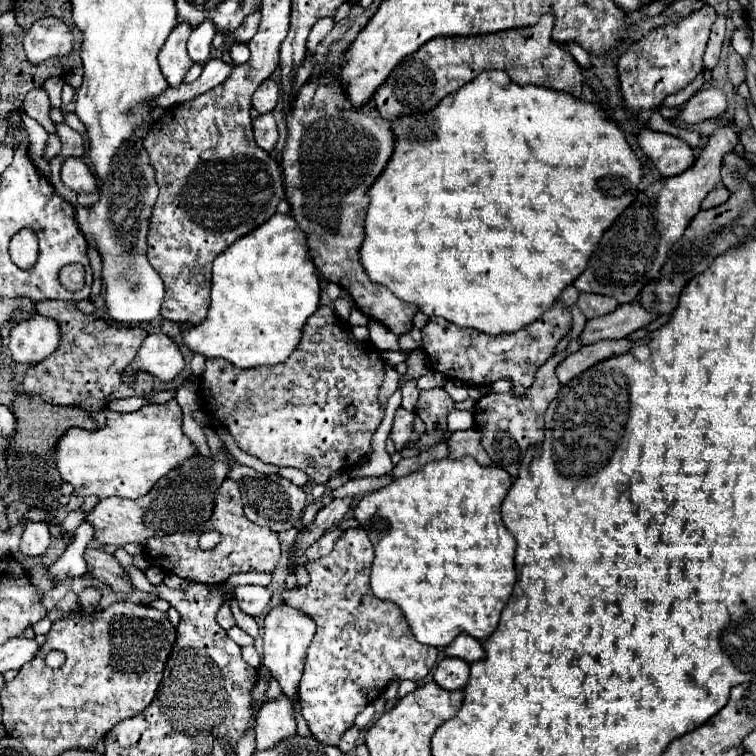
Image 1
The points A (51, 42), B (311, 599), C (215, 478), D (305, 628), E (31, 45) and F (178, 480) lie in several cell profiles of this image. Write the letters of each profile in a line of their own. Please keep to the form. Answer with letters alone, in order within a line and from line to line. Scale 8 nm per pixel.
A E
B
C F
D

